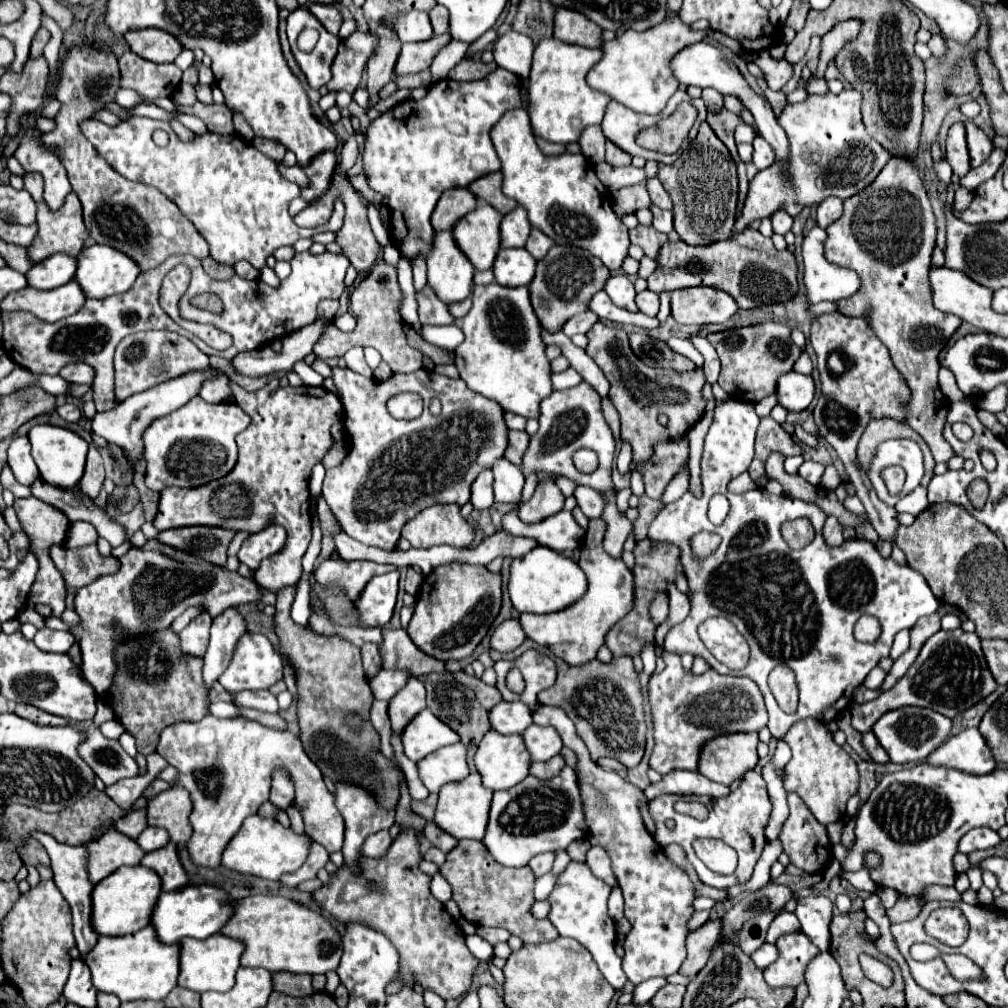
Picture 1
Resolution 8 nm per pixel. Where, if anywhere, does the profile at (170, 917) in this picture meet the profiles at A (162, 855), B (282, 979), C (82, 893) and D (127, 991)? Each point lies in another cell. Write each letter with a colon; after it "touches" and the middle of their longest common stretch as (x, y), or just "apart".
A: touches (174, 889)
B: apart
C: apart
D: touches (158, 939)

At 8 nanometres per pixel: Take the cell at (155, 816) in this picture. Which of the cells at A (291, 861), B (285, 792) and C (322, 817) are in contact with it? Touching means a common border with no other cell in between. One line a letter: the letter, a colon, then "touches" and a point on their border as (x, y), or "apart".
A: apart
B: apart
C: touches (189, 811)

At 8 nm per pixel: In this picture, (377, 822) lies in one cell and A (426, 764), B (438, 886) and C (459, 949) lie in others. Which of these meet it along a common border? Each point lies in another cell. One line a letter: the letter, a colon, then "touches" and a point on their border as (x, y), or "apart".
A: apart
B: apart
C: touches (353, 868)

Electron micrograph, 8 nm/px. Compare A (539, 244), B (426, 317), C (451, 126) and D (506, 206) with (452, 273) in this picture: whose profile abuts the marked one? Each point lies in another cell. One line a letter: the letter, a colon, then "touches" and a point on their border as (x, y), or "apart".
A: apart
B: touches (436, 296)
C: touches (433, 246)
D: apart

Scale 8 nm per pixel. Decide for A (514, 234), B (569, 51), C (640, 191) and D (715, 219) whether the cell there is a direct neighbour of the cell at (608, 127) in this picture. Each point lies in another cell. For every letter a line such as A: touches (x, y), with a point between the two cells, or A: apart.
A: apart
B: touches (604, 112)
C: apart
D: touches (671, 163)

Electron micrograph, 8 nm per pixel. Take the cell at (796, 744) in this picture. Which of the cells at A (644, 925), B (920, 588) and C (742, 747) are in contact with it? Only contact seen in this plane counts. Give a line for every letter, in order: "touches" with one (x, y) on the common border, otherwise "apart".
A: apart
B: touches (801, 719)
C: apart

